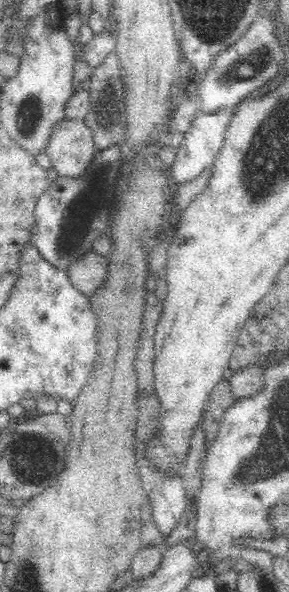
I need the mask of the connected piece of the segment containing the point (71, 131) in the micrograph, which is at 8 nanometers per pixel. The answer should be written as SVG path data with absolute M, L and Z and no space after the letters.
M64 119L59 122L45 148L58 176L69 178L83 176L98 151L92 130L83 119Z

